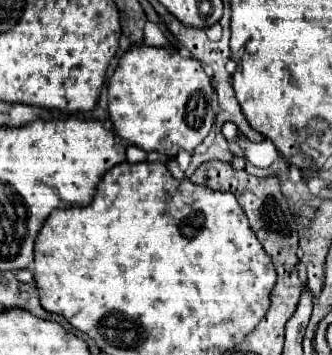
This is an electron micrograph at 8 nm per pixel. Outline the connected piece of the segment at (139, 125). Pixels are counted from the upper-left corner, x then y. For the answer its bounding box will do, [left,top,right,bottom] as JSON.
[109,47,215,159]

